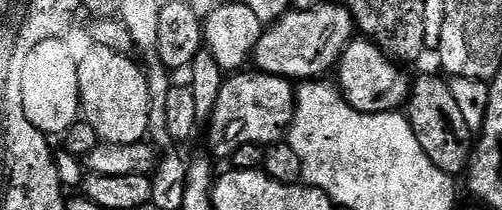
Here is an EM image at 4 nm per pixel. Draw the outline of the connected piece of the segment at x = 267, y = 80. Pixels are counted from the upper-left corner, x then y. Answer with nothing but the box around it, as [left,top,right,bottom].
[206,72,296,159]

